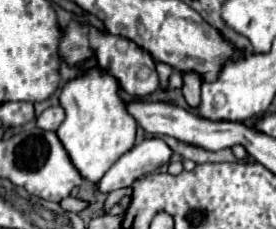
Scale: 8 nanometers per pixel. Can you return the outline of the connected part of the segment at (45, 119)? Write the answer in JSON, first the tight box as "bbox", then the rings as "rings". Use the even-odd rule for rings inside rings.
{"bbox":[37,107,65,131],"rings":[[[49,107],[37,117],[37,127],[45,129],[45,131],[57,131],[59,125],[63,123],[63,119],[65,119],[63,107]]]}

